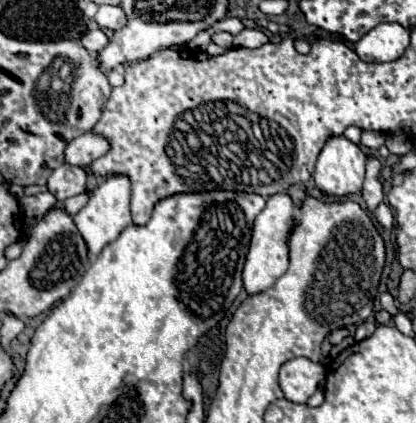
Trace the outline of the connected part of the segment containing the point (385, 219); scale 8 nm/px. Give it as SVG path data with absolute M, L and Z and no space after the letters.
M380 203L374 211L375 218L383 228L393 228L394 215L391 208L385 203Z

